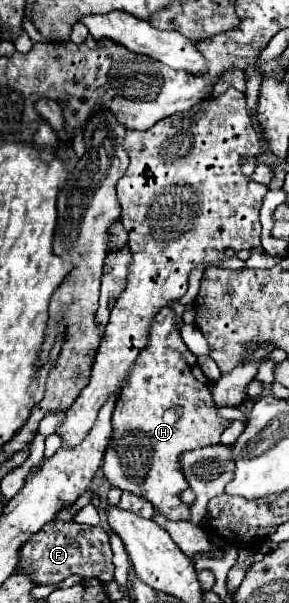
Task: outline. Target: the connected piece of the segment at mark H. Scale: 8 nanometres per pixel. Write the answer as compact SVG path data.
M170 306L162 308L150 330L150 346L138 356L128 386L116 400L112 440L102 466L104 478L112 488L152 502L154 510L168 520L190 520L188 506L180 500L180 494L188 488L180 454L220 442L230 420L222 418L216 408L212 382L182 342L174 310Z

